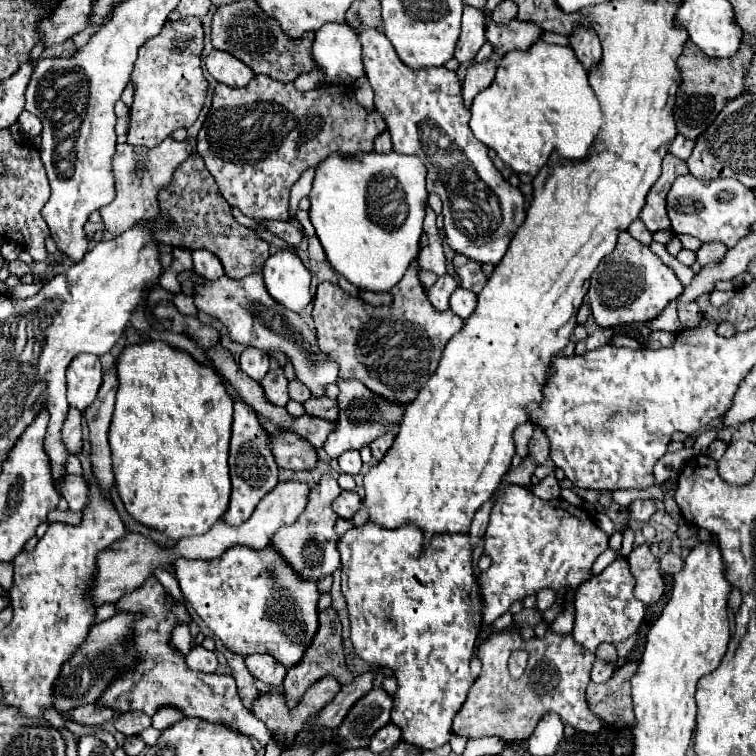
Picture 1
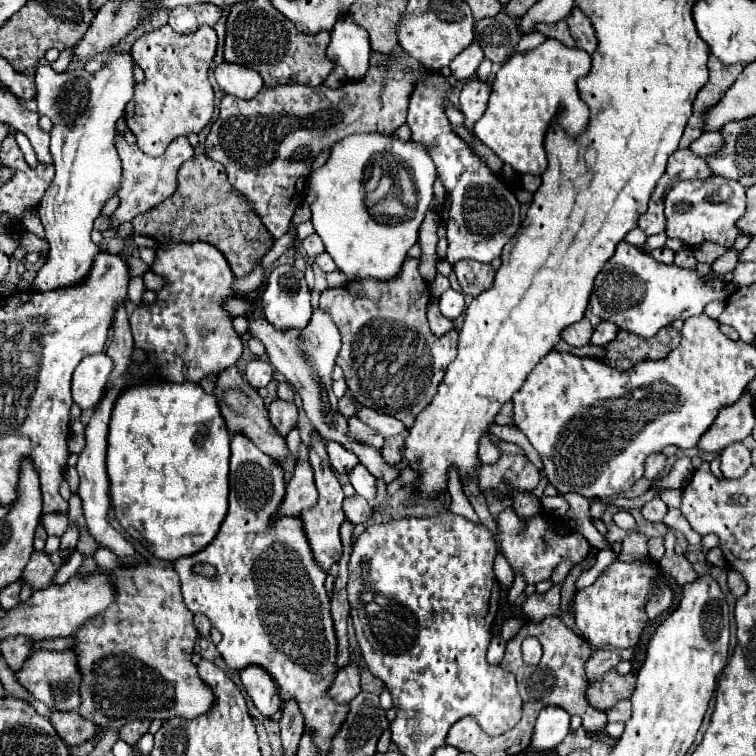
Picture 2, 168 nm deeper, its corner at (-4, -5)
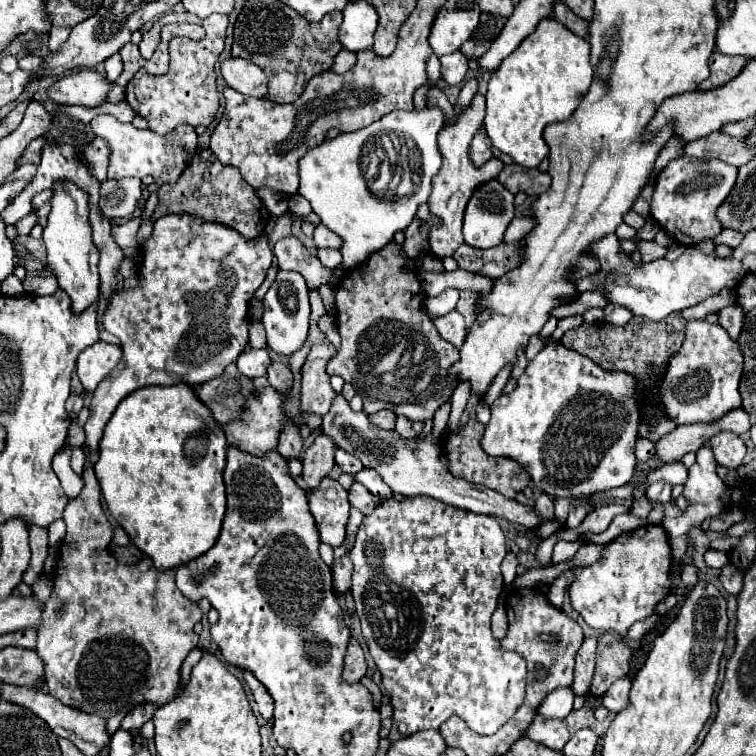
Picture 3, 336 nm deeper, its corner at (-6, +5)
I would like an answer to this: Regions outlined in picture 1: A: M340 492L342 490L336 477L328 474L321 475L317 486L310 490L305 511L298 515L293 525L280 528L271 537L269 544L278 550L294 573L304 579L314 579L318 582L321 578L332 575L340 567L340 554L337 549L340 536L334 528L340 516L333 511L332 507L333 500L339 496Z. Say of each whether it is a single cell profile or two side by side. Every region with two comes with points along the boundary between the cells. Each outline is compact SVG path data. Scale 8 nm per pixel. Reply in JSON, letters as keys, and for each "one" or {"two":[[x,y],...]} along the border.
{"A":"one"}

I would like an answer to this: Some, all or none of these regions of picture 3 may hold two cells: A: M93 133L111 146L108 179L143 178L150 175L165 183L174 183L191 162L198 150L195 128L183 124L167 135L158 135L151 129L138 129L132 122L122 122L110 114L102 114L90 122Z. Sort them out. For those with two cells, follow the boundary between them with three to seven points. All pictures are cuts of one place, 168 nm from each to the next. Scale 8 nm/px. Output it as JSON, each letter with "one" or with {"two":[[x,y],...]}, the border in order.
{"A":"one"}

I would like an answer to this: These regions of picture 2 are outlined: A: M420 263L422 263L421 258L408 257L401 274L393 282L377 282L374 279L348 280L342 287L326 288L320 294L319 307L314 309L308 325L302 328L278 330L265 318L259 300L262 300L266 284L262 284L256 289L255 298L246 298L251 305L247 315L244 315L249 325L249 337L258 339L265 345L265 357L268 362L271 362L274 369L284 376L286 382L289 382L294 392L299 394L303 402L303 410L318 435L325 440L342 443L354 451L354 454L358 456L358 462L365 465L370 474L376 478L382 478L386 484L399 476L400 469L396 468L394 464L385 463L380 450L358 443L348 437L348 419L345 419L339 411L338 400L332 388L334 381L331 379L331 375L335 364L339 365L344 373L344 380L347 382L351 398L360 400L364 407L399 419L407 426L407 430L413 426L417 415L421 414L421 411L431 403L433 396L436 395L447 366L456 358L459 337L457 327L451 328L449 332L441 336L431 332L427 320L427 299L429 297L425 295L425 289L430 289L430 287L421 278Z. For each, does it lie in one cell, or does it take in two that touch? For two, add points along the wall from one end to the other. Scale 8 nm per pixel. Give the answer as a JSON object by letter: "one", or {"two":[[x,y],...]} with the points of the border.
{"A":{"two":[[317,308],[323,310],[329,316],[339,333],[341,344],[336,354],[336,363]]}}

